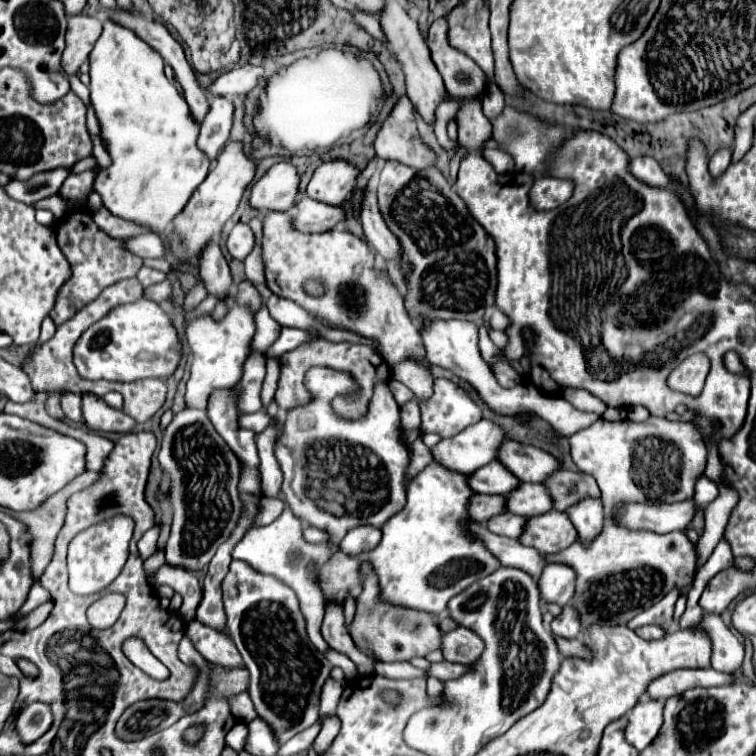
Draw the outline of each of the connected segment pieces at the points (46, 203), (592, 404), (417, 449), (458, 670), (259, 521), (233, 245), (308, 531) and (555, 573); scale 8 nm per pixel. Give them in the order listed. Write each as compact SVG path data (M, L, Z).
M52 195L52 197L46 197L46 199L38 201L34 205L34 209L48 209L48 211L54 213L56 219L62 219L66 215L66 211L68 211L68 199L60 197L60 195Z
M566 389L564 399L570 401L576 409L580 411L594 411L594 413L604 413L604 401L598 401L592 393L586 393L586 389Z
M422 435L410 445L410 453L412 453L412 459L410 459L410 467L408 467L408 479L412 479L416 473L420 473L432 461L430 447L424 445Z
M442 661L442 663L432 663L432 667L428 669L428 675L438 677L438 679L442 679L442 681L448 681L448 679L462 677L462 675L468 673L470 669L472 669L472 665L458 665L458 663Z
M262 497L258 501L258 513L254 519L252 527L260 527L260 525L270 525L272 521L276 521L276 517L282 513L282 499L274 499L274 497Z
M234 225L234 229L230 231L228 235L228 251L234 259L246 259L250 255L250 251L254 249L256 245L256 237L254 237L254 231L248 227L248 225Z
M306 527L306 529L304 529L304 539L310 541L310 543L322 543L322 541L328 541L328 533L324 533L322 529Z
M548 563L538 581L540 595L544 597L544 601L566 605L570 603L570 597L574 597L574 581L576 573L574 569L570 569L570 565Z

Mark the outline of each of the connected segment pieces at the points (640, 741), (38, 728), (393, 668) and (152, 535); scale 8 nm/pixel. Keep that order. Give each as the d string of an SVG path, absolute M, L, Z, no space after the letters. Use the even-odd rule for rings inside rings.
M640 701L632 709L632 727L626 729L626 741L634 747L648 747L662 727L662 707L660 701Z
M34 703L30 707L24 707L20 715L16 717L16 729L22 741L30 745L30 741L42 737L52 725L52 711L44 703Z
M374 663L376 673L390 677L390 679L414 679L414 677L428 677L424 669L414 667L412 663Z
M158 525L144 533L144 537L138 541L138 551L142 559L148 559L156 551L156 539L158 539Z

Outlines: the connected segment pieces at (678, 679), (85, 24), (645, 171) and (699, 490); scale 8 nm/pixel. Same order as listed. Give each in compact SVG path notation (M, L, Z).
M712 667L710 669L676 669L676 671L670 671L670 673L654 679L646 691L652 699L668 699L678 693L684 693L686 689L732 685L734 681L736 681L734 675L718 673Z
M74 15L68 19L66 49L62 53L62 69L68 75L78 73L80 65L88 59L94 41L102 35L102 21L86 15Z
M636 157L630 161L630 171L644 183L654 187L668 187L668 177L664 175L658 161L652 157Z
M704 475L698 479L698 483L696 483L696 493L694 493L694 501L698 503L698 505L708 505L710 501L714 501L716 499L716 495L718 495L718 487L710 481L710 479L706 479Z

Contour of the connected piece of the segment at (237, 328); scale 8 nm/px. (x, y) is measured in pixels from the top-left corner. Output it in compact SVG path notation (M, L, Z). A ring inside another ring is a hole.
M246 279L238 285L238 291L230 301L228 313L222 319L214 319L212 315L198 315L190 319L190 323L186 323L186 341L192 351L192 373L186 383L186 407L206 409L208 395L214 389L234 387L242 379L242 369L252 353L250 343L256 333L256 325L250 315L250 303L254 309L260 309L264 305L264 299Z

